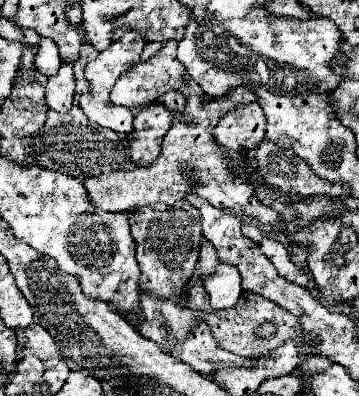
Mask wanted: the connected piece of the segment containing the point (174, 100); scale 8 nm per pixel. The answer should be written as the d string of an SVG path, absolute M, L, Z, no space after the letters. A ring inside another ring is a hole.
M167 92L167 94L163 94L163 104L167 106L167 108L173 108L173 110L183 110L183 106L185 106L185 98L183 98L183 94L179 94L179 92Z

